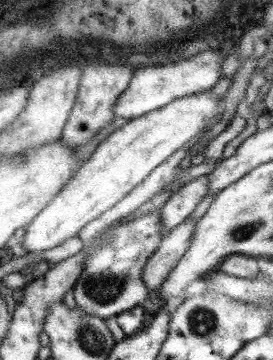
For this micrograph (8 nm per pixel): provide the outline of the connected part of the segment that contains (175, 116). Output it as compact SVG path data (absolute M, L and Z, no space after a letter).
M199 91L174 98L161 108L126 121L99 142L88 160L63 185L51 202L33 218L26 228L21 246L28 252L49 250L111 208L125 194L143 181L153 168L173 155L181 146L199 134L218 114L220 98L211 91Z

